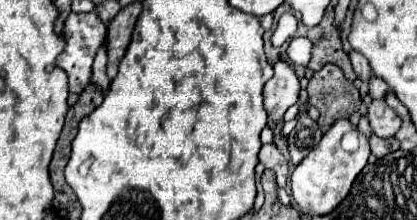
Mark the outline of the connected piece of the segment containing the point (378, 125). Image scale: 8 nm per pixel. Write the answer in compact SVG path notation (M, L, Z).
M373 100L369 104L369 122L373 132L379 138L391 138L397 134L399 126L401 126L401 118L395 114L393 108L389 108L385 104L385 100Z

